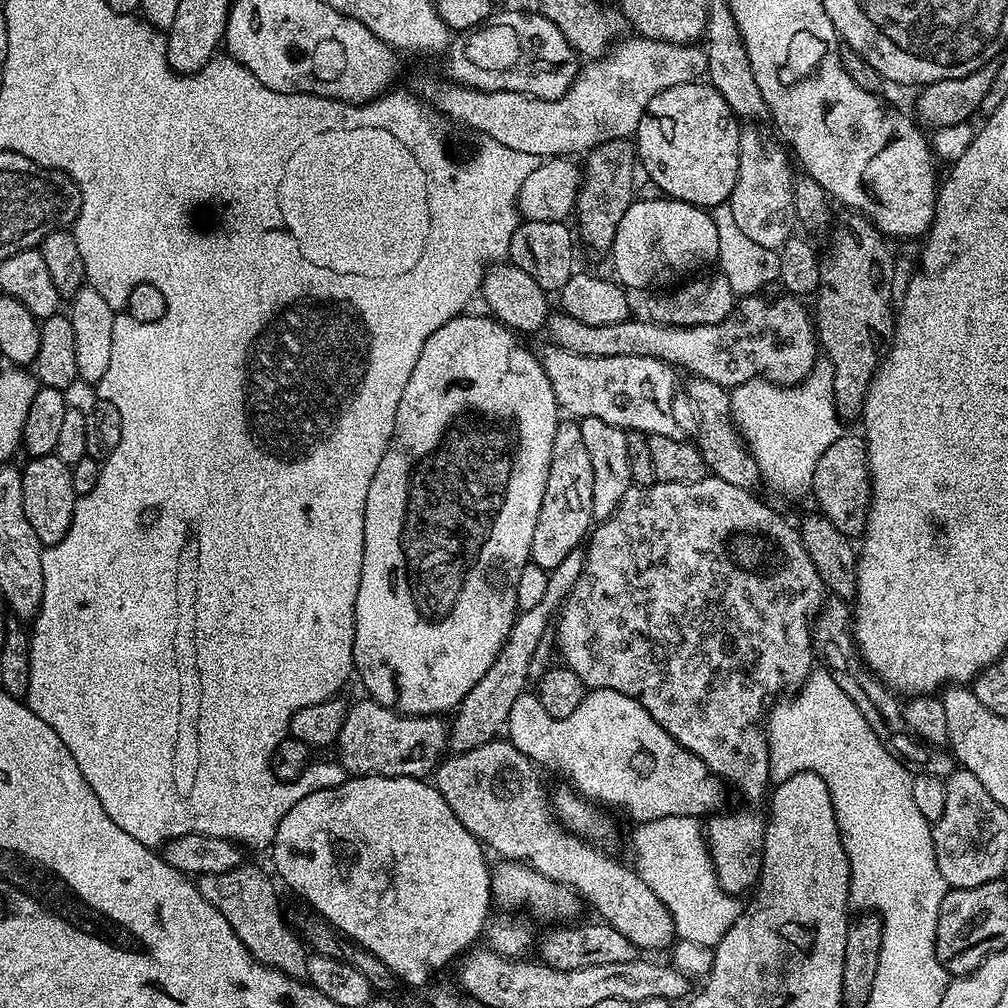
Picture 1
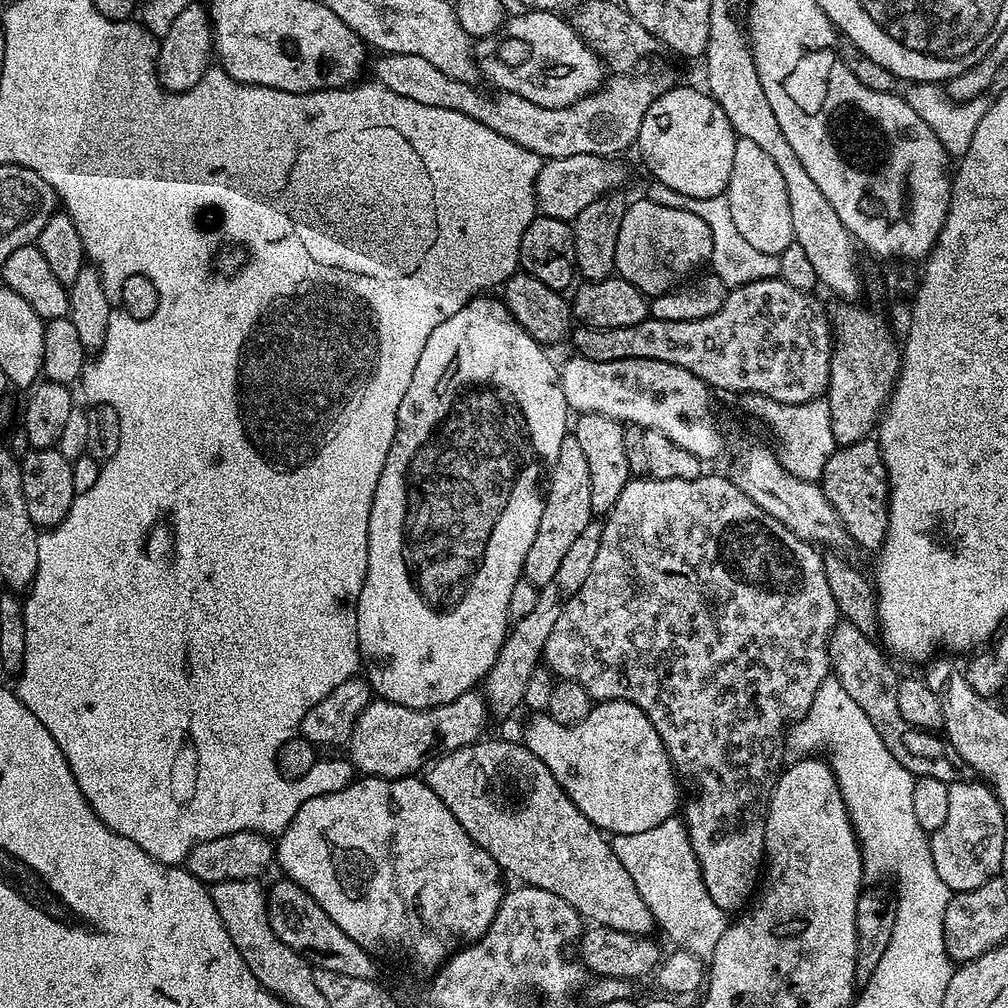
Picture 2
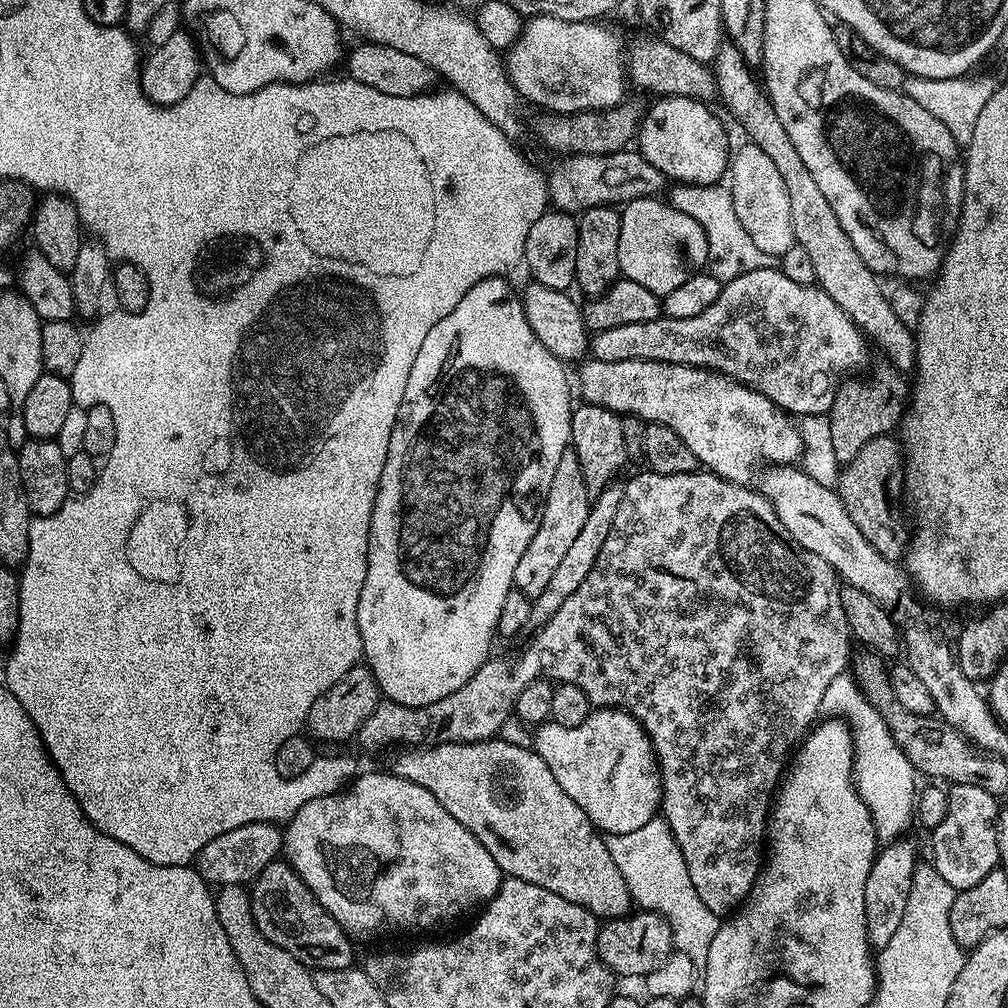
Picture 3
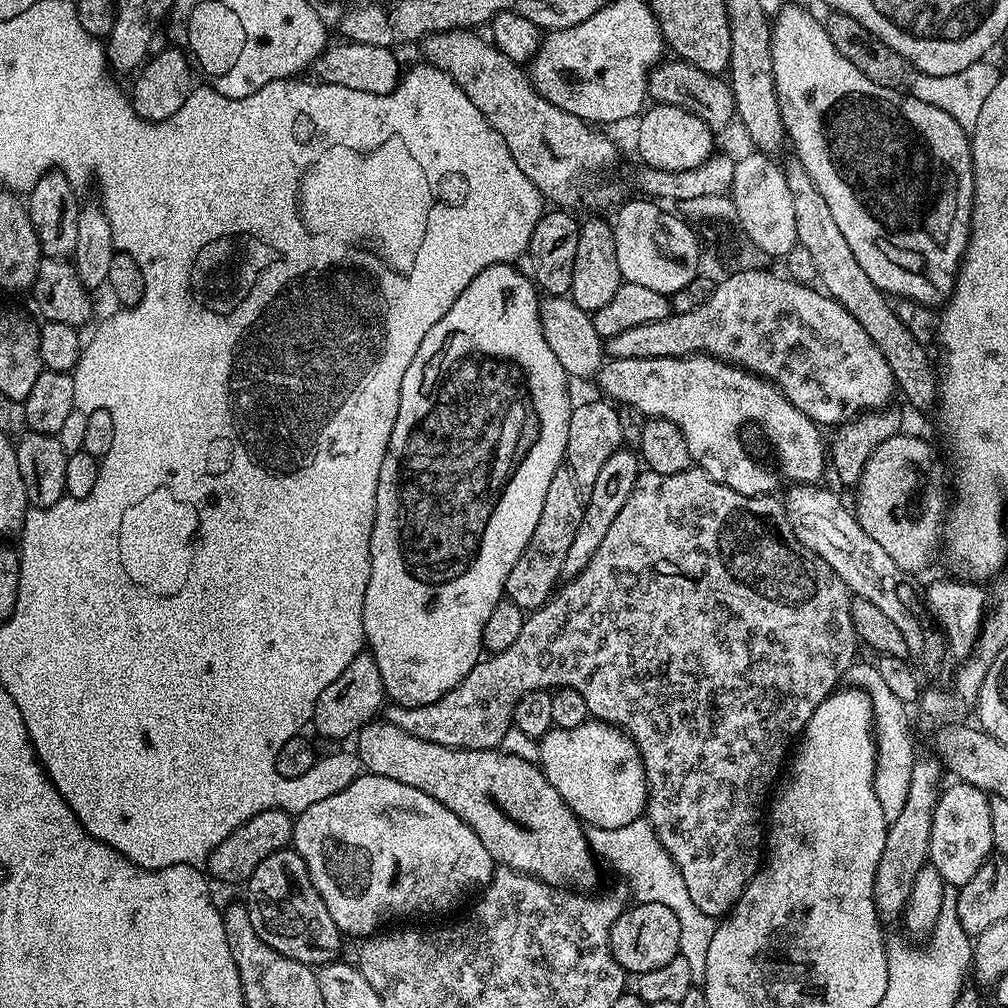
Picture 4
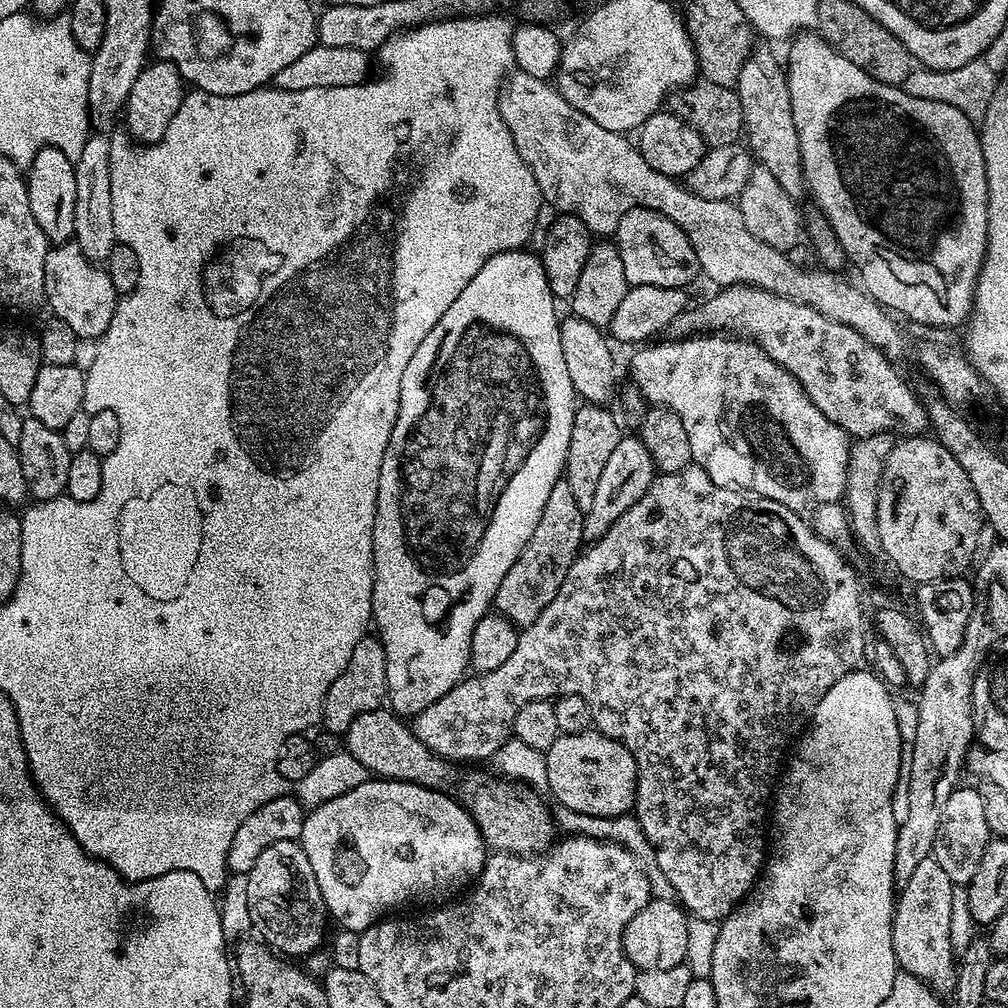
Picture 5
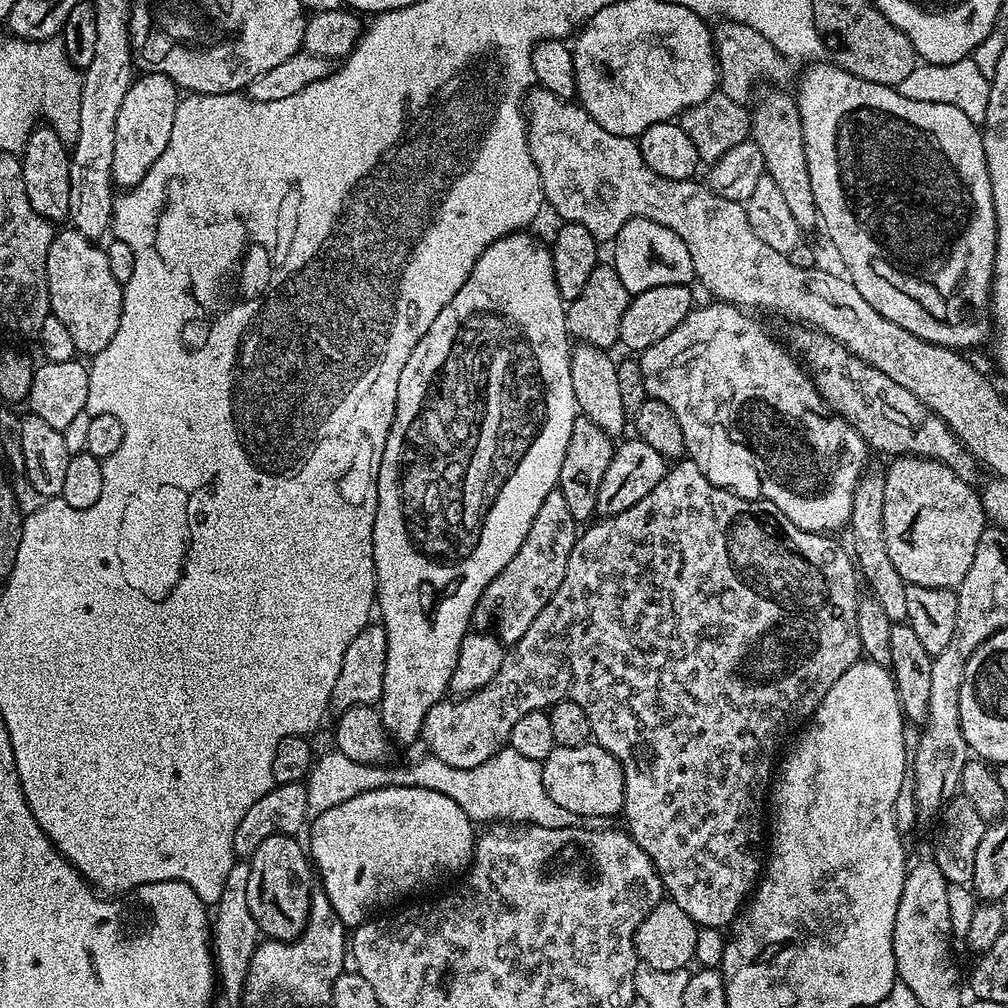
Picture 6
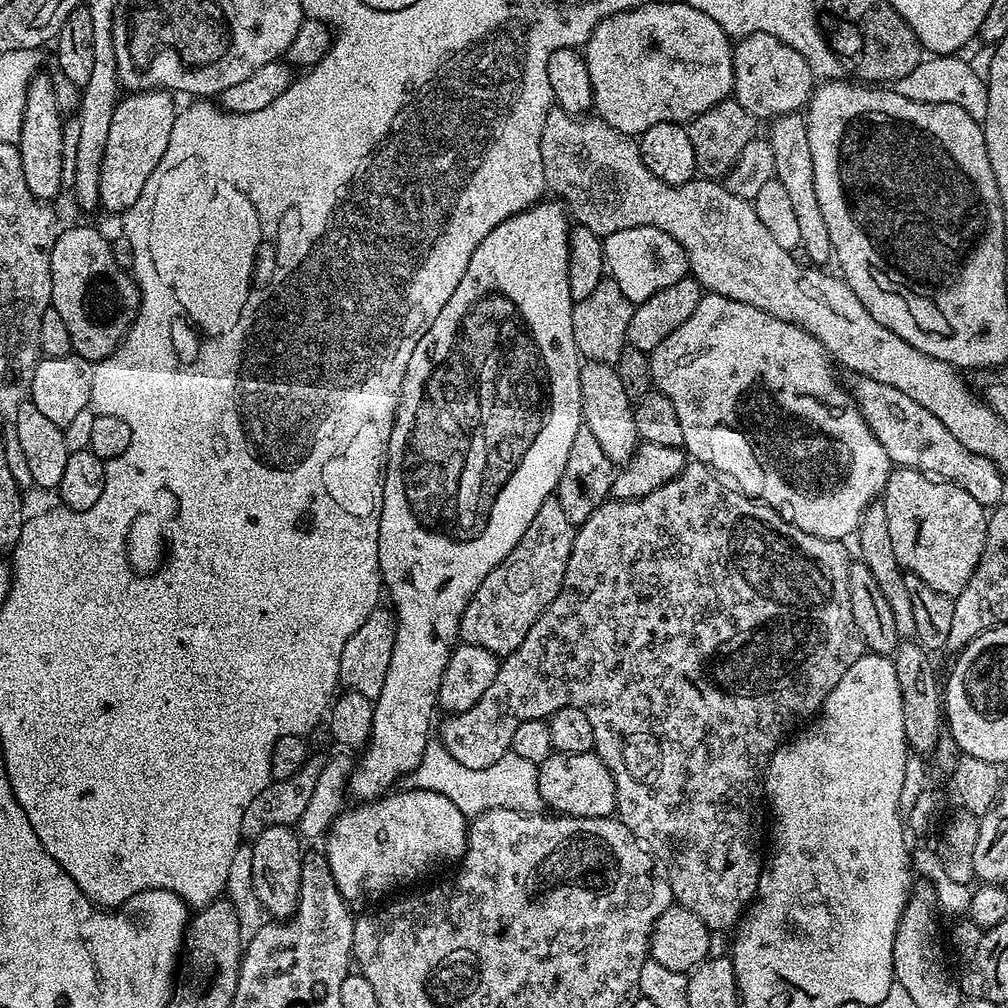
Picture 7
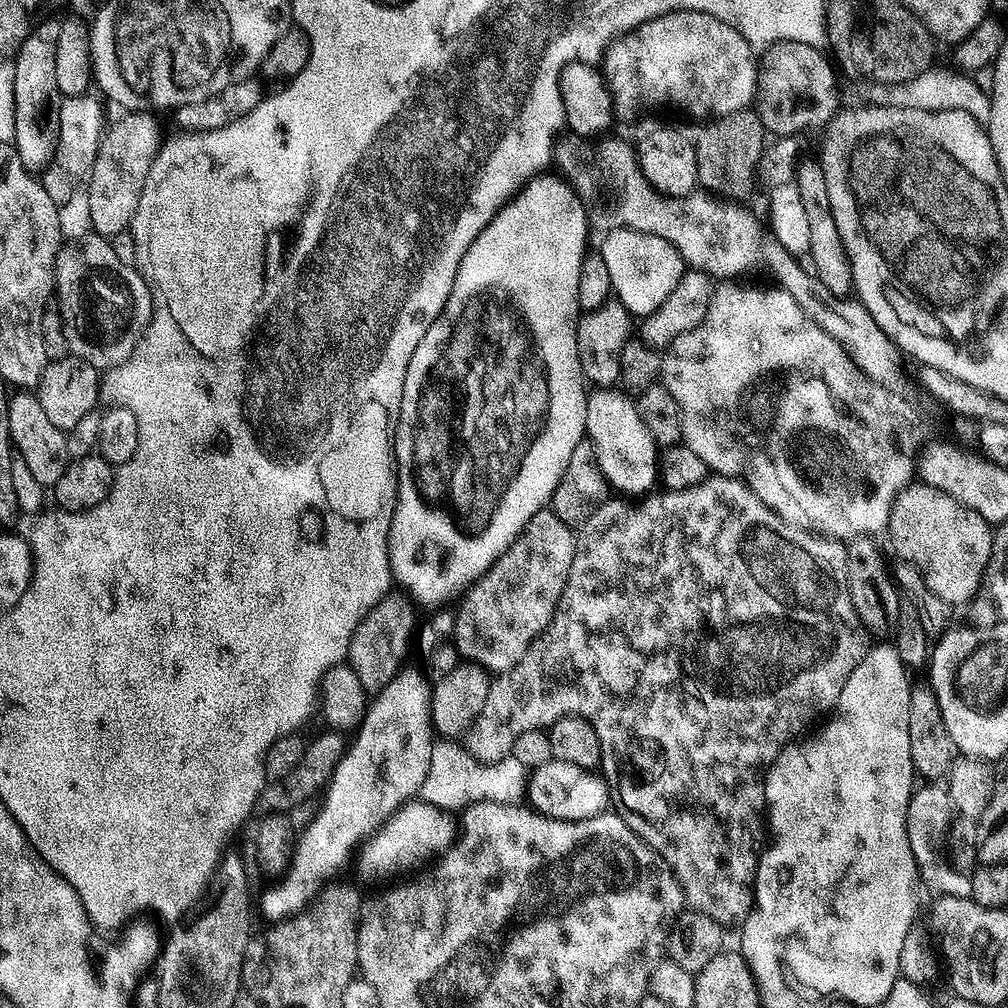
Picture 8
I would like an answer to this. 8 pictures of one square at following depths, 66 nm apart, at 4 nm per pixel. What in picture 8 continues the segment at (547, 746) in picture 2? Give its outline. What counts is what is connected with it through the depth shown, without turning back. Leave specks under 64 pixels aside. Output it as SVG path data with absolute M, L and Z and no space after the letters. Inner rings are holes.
M550 759L538 765L529 775L526 800L535 811L555 820L585 820L609 811L608 781L595 771L576 766L574 762Z

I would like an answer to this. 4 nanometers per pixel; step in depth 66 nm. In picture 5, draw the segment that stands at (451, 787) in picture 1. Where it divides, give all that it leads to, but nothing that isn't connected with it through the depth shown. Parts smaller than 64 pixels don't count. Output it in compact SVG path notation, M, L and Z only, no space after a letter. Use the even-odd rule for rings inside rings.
M381 706L366 714L358 714L358 718L350 722L346 739L346 751L358 758L358 762L362 762L362 766L366 766L373 777L421 784L423 788L437 790L445 787L444 779L448 776L449 761L441 760L429 748L422 746L411 727L387 707ZM468 772L458 793L460 803L471 814L485 845L492 852L512 852L516 856L547 852L557 839L558 829L550 808L548 812L547 806L540 801L543 800L541 793L533 792L519 782L492 776L484 772Z

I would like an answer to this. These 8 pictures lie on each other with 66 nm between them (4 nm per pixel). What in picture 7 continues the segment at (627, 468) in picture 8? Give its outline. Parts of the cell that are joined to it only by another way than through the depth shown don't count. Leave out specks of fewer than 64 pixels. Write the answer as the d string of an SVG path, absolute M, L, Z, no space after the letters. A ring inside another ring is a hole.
M584 362L580 365L580 389L582 390L583 427L589 428L598 438L606 458L613 462L623 462L632 457L636 451L638 437L632 409L634 402L626 398L626 389L622 386L622 378L618 378L615 367L611 364L593 364Z

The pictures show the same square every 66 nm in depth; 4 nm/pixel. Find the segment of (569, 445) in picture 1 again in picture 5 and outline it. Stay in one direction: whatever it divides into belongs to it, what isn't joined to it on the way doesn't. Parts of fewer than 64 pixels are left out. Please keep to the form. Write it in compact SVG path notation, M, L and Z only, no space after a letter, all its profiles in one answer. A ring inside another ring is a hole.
M563 478L550 490L550 498L546 498L546 506L542 506L542 518L538 518L538 526L534 526L534 534L530 534L530 542L522 546L522 554L506 570L506 578L502 578L502 586L498 586L498 594L494 601L495 611L505 616L517 629L529 628L554 602L554 594L558 594L558 586L566 578L570 566L582 551L584 539L584 511L574 502L574 494L570 491L570 482Z

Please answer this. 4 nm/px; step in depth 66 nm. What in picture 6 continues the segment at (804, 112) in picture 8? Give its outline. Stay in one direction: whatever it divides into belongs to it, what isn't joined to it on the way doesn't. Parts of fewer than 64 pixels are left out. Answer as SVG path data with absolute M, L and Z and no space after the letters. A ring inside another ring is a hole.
M721 19L719 23L720 25L715 25L714 28L716 67L720 70L719 91L734 98L734 102L747 105L753 99L752 87L755 86L756 79L773 80L776 83L773 85L783 85L780 83L788 76L789 61L769 40L762 38L758 30L742 22Z

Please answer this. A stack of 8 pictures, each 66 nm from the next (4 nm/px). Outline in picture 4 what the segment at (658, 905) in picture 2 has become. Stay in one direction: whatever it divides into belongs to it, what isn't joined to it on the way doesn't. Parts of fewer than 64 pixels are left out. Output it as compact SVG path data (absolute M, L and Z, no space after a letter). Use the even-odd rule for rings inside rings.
M641 818L630 822L630 826L618 826L614 829L589 824L584 828L584 833L593 853L601 861L609 860L624 875L625 882L632 887L639 903L659 902L661 906L670 906L670 910L678 914L679 956L686 958L686 963L690 966L693 985L703 985L706 978L706 958L718 920L710 914L702 914L702 910L694 906L690 890L686 890L686 882L682 882L682 874L678 866L674 866L674 858L666 854L666 846L662 846L662 842L658 840L658 834L652 829L649 820Z

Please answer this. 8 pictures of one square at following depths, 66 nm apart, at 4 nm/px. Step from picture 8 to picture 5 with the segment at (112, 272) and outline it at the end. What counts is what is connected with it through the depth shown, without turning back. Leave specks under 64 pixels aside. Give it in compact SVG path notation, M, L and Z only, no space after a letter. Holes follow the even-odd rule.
M57 244L49 247L46 254L46 274L44 275L44 298L55 319L66 322L70 330L84 342L95 341L110 326L118 303L114 282L110 282L107 271L99 263L90 261L75 244Z

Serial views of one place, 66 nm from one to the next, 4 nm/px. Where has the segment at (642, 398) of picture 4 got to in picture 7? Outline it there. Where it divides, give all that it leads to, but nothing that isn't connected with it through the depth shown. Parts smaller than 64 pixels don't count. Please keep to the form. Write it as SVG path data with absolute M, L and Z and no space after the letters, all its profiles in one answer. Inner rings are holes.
M713 292L701 295L698 310L666 338L648 357L650 374L655 391L666 394L670 402L674 402L674 410L678 413L678 422L682 422L684 448L693 461L704 464L721 477L727 478L745 496L759 500L761 504L769 504L786 522L790 522L798 530L811 536L827 540L847 541L860 526L860 519L867 508L875 500L881 499L888 475L894 467L892 459L882 450L878 438L870 430L870 426L862 418L860 407L851 399L849 393L836 381L837 369L828 351L814 339L805 328L779 320L768 312L758 310L746 302L738 302L734 298L719 296Z

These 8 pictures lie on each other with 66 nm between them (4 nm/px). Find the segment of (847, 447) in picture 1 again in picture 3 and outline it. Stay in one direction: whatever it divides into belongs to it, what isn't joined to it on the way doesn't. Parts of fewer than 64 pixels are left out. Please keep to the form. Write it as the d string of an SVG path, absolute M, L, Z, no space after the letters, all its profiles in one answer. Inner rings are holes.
M892 434L879 436L866 442L866 446L858 450L858 458L841 467L838 477L840 501L846 506L846 514L850 514L854 526L862 530L862 538L866 538L866 542L870 542L870 546L887 560L899 561L910 540L909 529L904 529L904 520L900 517L900 492L905 491L905 463L901 441Z

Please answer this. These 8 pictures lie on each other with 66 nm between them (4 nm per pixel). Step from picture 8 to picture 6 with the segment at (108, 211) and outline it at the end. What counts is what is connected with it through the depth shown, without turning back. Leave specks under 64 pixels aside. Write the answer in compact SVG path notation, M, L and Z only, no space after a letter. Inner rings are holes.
M161 72L137 75L118 106L118 122L114 122L114 160L112 182L117 189L133 188L148 173L150 166L158 162L162 150L170 142L170 130L174 130L174 114L182 96L176 83Z

